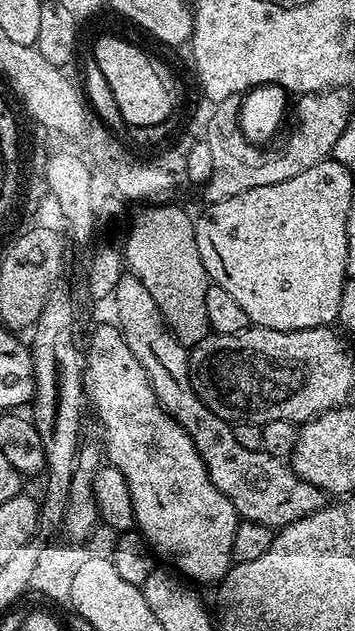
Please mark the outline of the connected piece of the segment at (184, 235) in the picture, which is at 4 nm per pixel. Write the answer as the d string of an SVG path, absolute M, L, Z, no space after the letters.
M152 204L136 218L136 223L127 231L128 246L126 242L126 266L135 277L146 284L150 296L158 304L164 321L168 323L169 330L176 335L176 338L185 348L191 348L207 338L210 331L206 320L206 288L210 285L210 279L204 272L204 265L198 256L196 247L196 227L193 215L186 211L179 210L176 206L164 206L165 204Z

